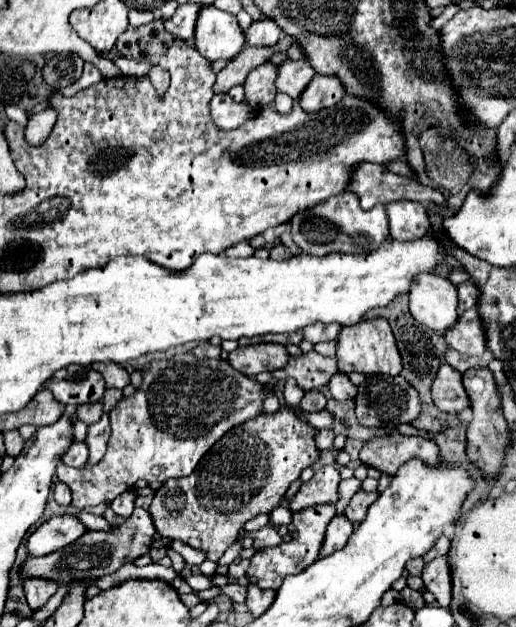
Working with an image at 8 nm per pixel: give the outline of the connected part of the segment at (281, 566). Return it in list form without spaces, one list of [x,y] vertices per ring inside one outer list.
[[[333,504],[309,506],[307,510],[293,512],[293,528],[295,528],[297,536],[293,540],[289,540],[289,542],[281,542],[281,544],[271,546],[271,548],[257,550],[253,554],[253,558],[251,558],[251,566],[247,570],[247,576],[257,576],[257,586],[263,588],[263,590],[267,590],[267,588],[277,590],[285,576],[303,572],[307,566],[311,566],[317,560],[319,546],[323,542],[323,534],[325,534],[327,524],[331,522],[333,516],[335,516],[335,506]]]

